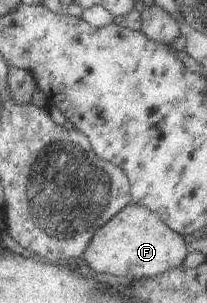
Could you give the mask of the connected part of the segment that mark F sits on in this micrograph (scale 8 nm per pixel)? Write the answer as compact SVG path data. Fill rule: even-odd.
M128 204L96 230L83 255L87 266L96 273L128 275L138 280L182 265L189 251L184 236L172 231L159 213L138 204Z

